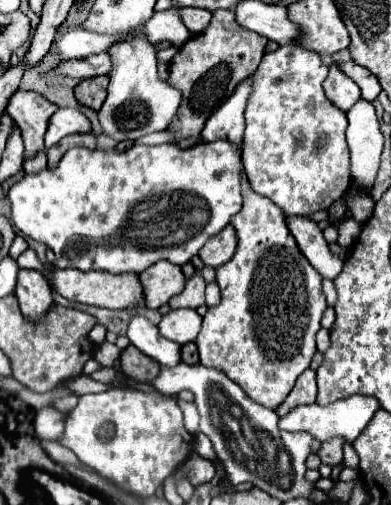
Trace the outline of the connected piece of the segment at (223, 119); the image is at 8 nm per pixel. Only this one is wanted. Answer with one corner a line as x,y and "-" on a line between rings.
251,78
243,80
239,88
233,92
233,96
217,110
213,116
209,116
201,140
203,142
213,142
213,140
229,140
231,144
239,146
243,144
243,130
245,130
245,104
247,96
251,92

